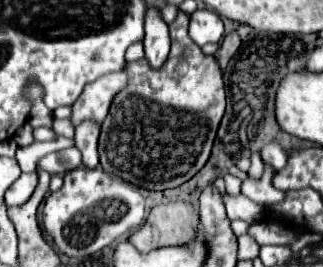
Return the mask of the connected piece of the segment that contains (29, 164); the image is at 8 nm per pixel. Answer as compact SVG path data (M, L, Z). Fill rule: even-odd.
M58 136L56 142L36 142L36 144L30 144L26 148L18 148L16 160L18 160L22 172L34 172L36 170L36 162L42 156L46 156L50 152L56 152L56 150L70 148L70 146L74 146L74 140L68 140L68 138Z

